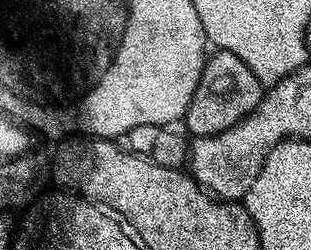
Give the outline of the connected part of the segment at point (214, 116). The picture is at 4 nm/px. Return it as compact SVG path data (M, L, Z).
M216 50L213 55L213 58L211 55L205 61L204 74L200 78L196 95L192 98L192 105L188 107L186 115L189 130L187 133L196 138L212 138L234 128L248 114L256 111L266 93L258 76L234 52Z

